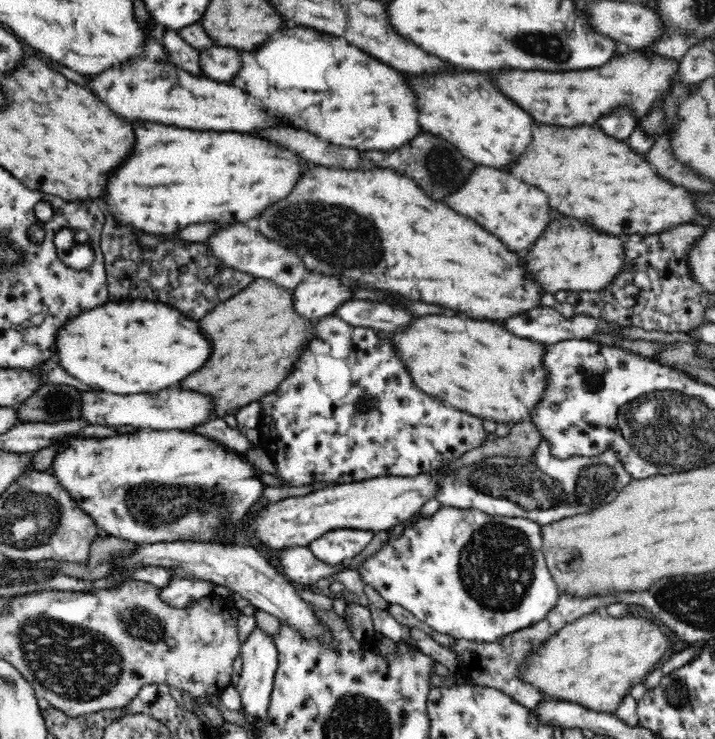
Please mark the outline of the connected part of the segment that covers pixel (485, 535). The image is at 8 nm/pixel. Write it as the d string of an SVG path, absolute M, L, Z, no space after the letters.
M440 508L436 514L422 518L416 526L404 530L400 536L394 536L380 552L376 552L374 556L370 556L368 560L364 560L360 566L356 566L356 572L362 580L364 586L376 590L390 606L392 604L400 604L402 608L406 608L408 612L412 612L418 620L426 622L430 628L452 636L454 640L470 640L470 642L498 642L498 638L504 638L506 634L514 634L518 630L530 628L536 622L544 620L548 616L548 612L552 612L552 608L556 606L558 592L556 586L548 574L548 568L544 566L546 562L542 560L542 542L540 542L540 526L536 526L536 522L530 522L528 518L506 518L506 516L490 516L482 510L470 508L470 510L458 510L458 508Z

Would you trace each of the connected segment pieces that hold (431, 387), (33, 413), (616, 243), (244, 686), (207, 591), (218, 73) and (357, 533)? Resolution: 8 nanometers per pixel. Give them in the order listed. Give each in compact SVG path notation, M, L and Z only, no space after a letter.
M434 314L420 318L412 330L392 338L420 390L482 420L508 426L528 422L550 384L544 362L548 346L516 336L506 326Z
M66 384L40 386L18 406L20 422L64 422L82 418L82 392Z
M564 216L556 222L562 224L550 224L546 234L538 238L536 246L526 254L528 268L532 274L538 276L538 284L544 288L548 294L556 294L560 290L566 292L598 292L606 286L610 286L624 270L624 260L626 260L626 246L624 238L604 234L604 232L594 232L592 226L584 226L580 218L570 218Z
M256 626L248 634L248 638L242 642L240 658L242 658L244 666L242 666L240 682L236 688L242 696L242 704L244 704L242 710L256 716L260 722L264 722L266 714L270 710L270 700L272 700L272 692L274 692L274 678L276 678L276 670L278 670L278 648L276 648L274 636L264 632L260 626Z
M174 580L168 588L160 590L160 598L172 608L188 608L204 596L210 596L214 588L216 584L204 580Z
M204 48L200 50L200 66L212 80L230 82L244 68L242 50L238 48Z
M330 530L310 542L308 548L318 560L336 566L354 560L372 542L374 534L372 530Z

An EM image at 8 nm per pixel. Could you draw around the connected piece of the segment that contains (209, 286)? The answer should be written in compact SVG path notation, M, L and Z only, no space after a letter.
M114 214L106 216L102 230L102 252L108 266L108 284L110 284L110 302L146 298L152 302L164 302L180 308L190 318L204 318L212 308L222 302L228 302L240 290L248 288L254 282L252 274L240 272L226 266L212 248L198 242L186 242L178 232L156 236L156 246L150 248L140 244L140 236L148 232L136 230L136 226L120 224Z

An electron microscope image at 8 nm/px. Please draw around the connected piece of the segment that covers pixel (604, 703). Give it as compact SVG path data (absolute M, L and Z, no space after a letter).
M584 614L540 642L522 658L518 678L552 702L572 702L594 712L616 714L620 702L630 696L634 684L646 680L664 650L666 634L644 618L612 618Z

